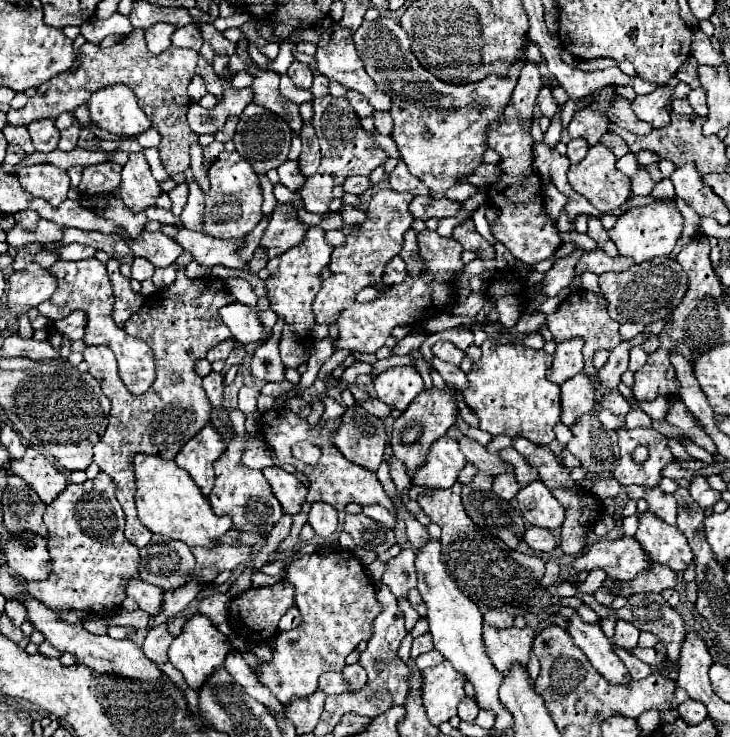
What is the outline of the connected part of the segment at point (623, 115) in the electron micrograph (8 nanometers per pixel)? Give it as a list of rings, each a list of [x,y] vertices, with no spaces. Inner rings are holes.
[[[614,97],[612,99],[612,105],[608,109],[608,119],[614,121],[616,125],[620,125],[620,127],[624,127],[624,129],[628,129],[632,133],[636,133],[636,135],[646,135],[646,133],[652,131],[652,125],[640,121],[634,115],[634,111],[632,111],[630,101],[624,99],[624,97]]]

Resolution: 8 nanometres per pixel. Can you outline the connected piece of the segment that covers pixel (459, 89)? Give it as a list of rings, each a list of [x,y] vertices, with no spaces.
[[[380,17],[376,21],[364,21],[352,39],[366,73],[376,81],[378,89],[386,91],[392,99],[392,139],[398,145],[402,161],[414,177],[428,185],[434,199],[444,197],[448,187],[456,185],[462,175],[470,175],[482,163],[486,129],[500,119],[510,101],[520,77],[520,65],[526,61],[526,47],[516,57],[516,65],[512,65],[508,77],[488,75],[480,83],[450,85],[436,79],[418,63],[410,51],[406,31],[394,19]]]

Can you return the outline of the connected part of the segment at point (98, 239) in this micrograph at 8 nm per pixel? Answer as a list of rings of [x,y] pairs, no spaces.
[[[64,227],[64,237],[56,245],[42,245],[42,249],[50,251],[50,249],[64,247],[64,245],[70,245],[70,243],[82,243],[82,245],[90,245],[98,251],[106,251],[112,259],[116,259],[120,263],[120,271],[124,273],[124,277],[130,279],[130,267],[132,267],[134,255],[132,255],[130,247],[124,245],[122,237],[104,235],[104,233],[98,233],[98,231],[80,231],[80,229]]]

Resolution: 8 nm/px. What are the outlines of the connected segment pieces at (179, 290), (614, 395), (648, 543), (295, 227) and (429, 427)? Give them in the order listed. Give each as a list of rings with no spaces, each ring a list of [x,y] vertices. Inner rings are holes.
[[[184,267],[178,269],[178,275],[176,275],[172,285],[168,285],[164,289],[158,289],[150,297],[146,297],[144,305],[124,325],[124,331],[134,335],[134,337],[140,337],[142,341],[146,341],[154,349],[154,357],[156,357],[156,375],[158,377],[156,377],[154,385],[150,387],[150,391],[140,395],[140,397],[132,397],[130,393],[126,393],[126,387],[124,387],[124,383],[122,383],[118,374],[115,355],[108,347],[86,347],[84,353],[82,353],[84,361],[88,363],[88,373],[102,385],[104,395],[112,403],[110,419],[108,419],[110,423],[108,423],[106,433],[102,435],[100,443],[94,449],[94,461],[116,483],[116,499],[120,501],[120,505],[126,513],[126,537],[136,547],[148,545],[152,533],[148,529],[144,529],[144,525],[138,521],[138,515],[136,515],[136,503],[134,503],[136,483],[134,483],[134,471],[132,471],[132,457],[136,453],[150,453],[150,455],[158,455],[162,459],[174,459],[176,453],[210,421],[212,403],[208,401],[208,397],[202,389],[202,377],[194,371],[194,367],[200,359],[206,357],[206,353],[214,345],[218,345],[226,339],[232,339],[230,329],[220,321],[220,315],[218,315],[218,309],[224,307],[224,305],[230,305],[232,301],[236,301],[236,297],[230,293],[224,279],[214,277],[214,275],[200,277],[200,279],[190,279],[190,277],[186,277]]]
[[[614,389],[612,393],[606,393],[606,395],[604,395],[604,401],[600,401],[600,407],[610,409],[610,411],[616,413],[616,415],[626,415],[626,413],[630,411],[628,401],[626,401],[616,389]]]
[[[650,511],[640,515],[636,541],[652,557],[652,561],[668,565],[676,573],[684,573],[694,555],[686,537],[672,525],[658,521]]]
[[[276,205],[270,225],[262,237],[262,249],[266,251],[266,257],[278,257],[280,253],[286,253],[290,247],[298,245],[306,229],[306,225],[298,223],[296,209],[290,211],[290,205]]]
[[[446,385],[446,389],[424,389],[416,401],[412,401],[412,405],[408,405],[406,411],[402,411],[402,415],[396,419],[394,427],[392,427],[392,435],[390,435],[390,445],[392,451],[398,459],[402,459],[402,463],[406,465],[408,473],[412,475],[422,463],[424,457],[428,453],[428,449],[432,447],[432,443],[436,439],[440,439],[442,435],[446,435],[446,431],[456,423],[456,415],[458,415],[458,393],[454,389],[450,389]]]

